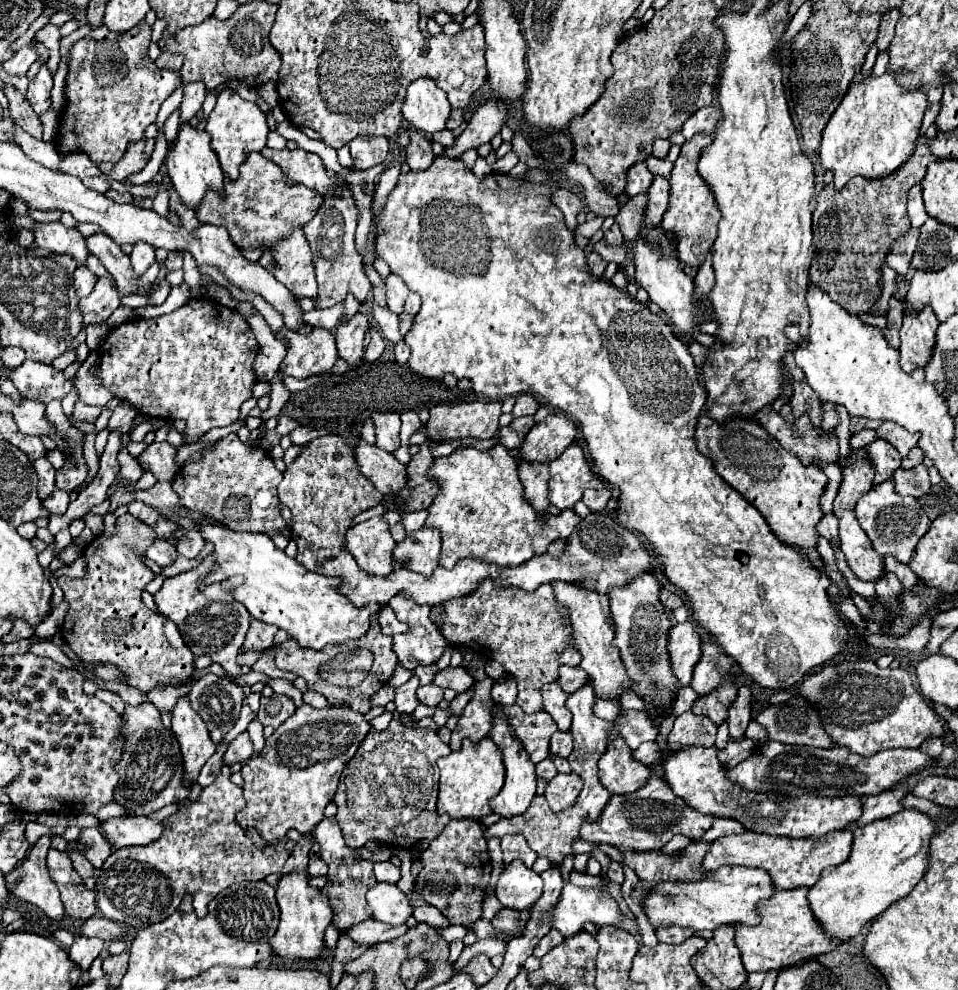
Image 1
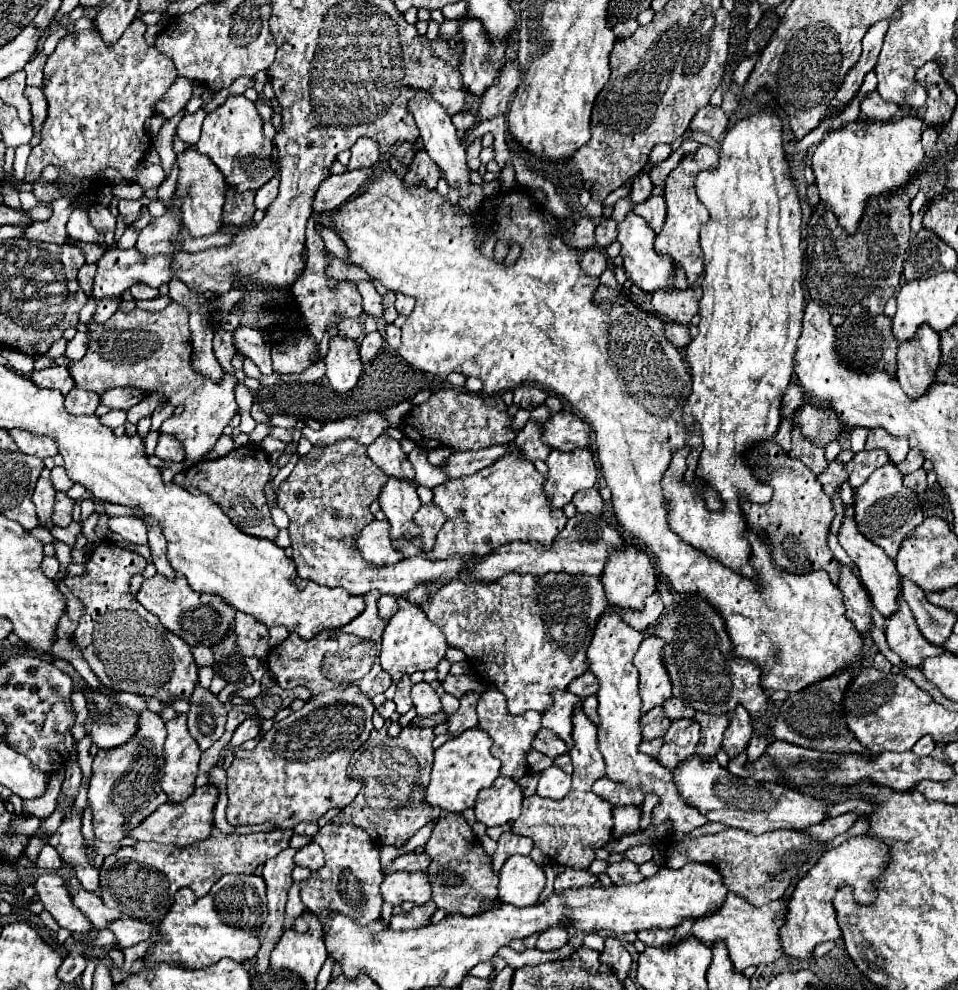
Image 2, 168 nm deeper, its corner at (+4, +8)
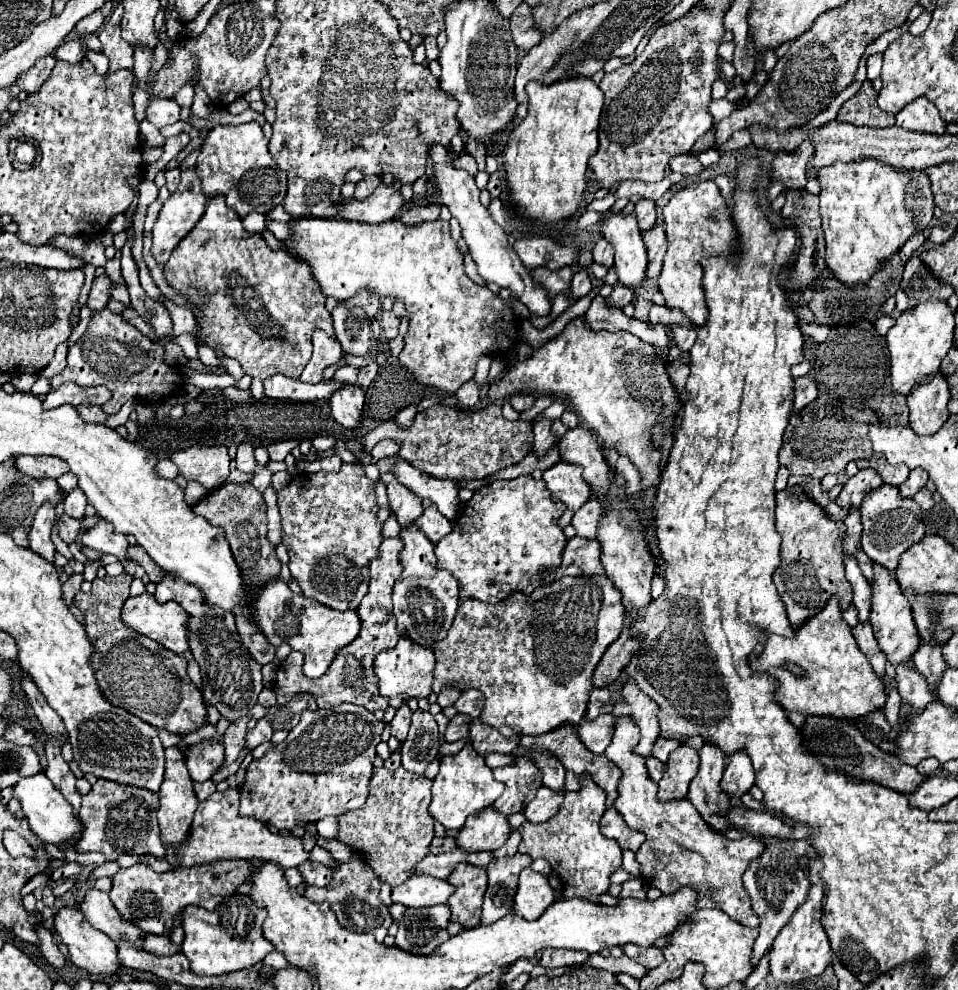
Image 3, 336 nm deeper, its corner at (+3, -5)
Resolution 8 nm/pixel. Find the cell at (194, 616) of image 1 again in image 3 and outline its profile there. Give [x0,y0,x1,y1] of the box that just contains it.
[122,592,188,654]

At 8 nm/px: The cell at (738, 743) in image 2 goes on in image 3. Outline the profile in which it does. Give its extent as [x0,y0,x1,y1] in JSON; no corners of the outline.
[720,752,754,798]

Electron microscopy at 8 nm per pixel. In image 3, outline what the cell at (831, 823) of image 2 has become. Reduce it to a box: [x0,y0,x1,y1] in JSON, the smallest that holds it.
[742,840,814,968]

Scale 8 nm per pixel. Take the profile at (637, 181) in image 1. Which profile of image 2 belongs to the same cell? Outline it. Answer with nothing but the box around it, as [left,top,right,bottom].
[631,171,653,203]

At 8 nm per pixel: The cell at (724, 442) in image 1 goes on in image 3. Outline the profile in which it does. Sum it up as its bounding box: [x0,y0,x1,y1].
[774,488,852,628]

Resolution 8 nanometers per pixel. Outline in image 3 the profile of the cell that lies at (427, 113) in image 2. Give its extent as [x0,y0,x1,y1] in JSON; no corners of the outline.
[428,144,552,316]

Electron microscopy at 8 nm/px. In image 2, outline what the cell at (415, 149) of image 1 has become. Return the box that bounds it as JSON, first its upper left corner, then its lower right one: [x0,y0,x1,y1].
[405,151,441,189]

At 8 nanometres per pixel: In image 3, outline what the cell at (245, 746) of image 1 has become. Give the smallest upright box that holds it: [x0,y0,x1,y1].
[246,718,274,750]

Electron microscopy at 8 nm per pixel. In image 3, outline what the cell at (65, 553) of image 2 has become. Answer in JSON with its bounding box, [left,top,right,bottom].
[62,574,82,604]

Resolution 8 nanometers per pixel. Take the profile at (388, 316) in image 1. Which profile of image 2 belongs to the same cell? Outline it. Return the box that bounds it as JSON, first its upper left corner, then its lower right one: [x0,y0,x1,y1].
[357,281,385,321]

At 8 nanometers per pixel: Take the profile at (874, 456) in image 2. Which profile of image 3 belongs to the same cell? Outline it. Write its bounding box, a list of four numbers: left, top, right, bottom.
[836,468,882,510]

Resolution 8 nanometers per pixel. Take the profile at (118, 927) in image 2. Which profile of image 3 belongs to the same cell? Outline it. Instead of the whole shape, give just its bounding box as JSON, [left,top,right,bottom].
[144,934,182,956]

